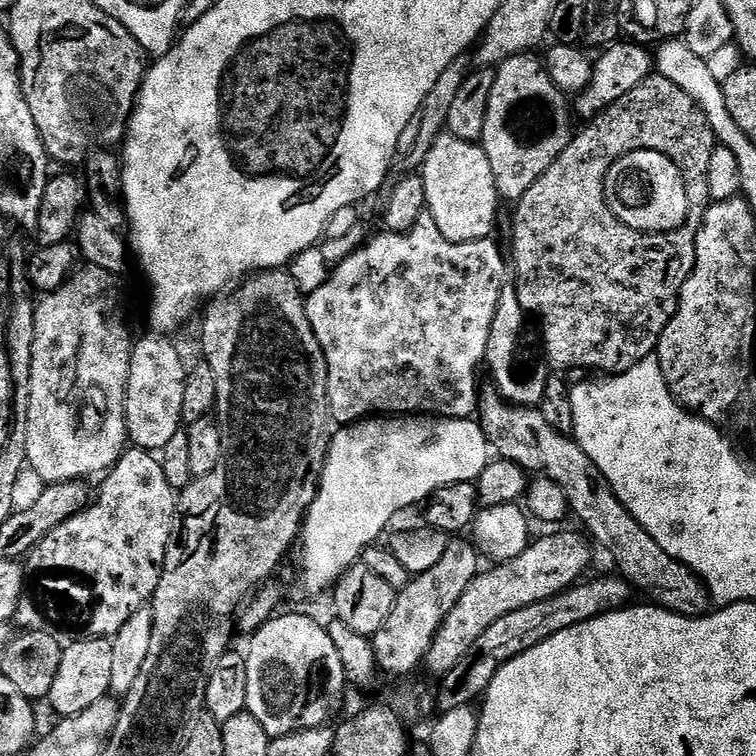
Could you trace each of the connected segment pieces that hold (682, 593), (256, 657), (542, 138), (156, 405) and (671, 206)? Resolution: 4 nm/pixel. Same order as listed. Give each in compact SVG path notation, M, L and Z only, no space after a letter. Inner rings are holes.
M481 387L478 392L478 423L491 445L491 451L497 457L513 460L515 464L522 466L525 472L543 474L558 486L562 486L562 494L566 494L571 515L577 516L584 523L583 531L597 545L600 543L612 555L612 560L616 563L617 568L615 571L627 580L637 593L638 591L645 592L648 595L645 597L650 598L651 603L671 612L677 612L680 616L707 616L709 612L713 611L713 598L700 577L691 572L682 562L670 558L670 554L666 554L666 550L662 550L662 546L658 546L658 542L654 542L654 538L650 538L650 534L646 534L646 530L642 530L642 526L626 511L622 502L618 502L618 498L612 487L606 482L602 470L598 470L598 466L594 466L590 454L586 454L586 450L582 450L579 442L561 429L550 426L550 422L546 422L539 407L510 404L496 391L495 387L487 387Z
M292 612L289 616L273 615L251 633L246 651L246 711L262 722L269 738L301 732L304 728L322 728L333 723L336 711L344 704L346 681L338 650L331 641L327 627L308 616ZM308 680L324 680L324 688L316 689Z
M539 55L511 56L498 65L495 74L482 147L490 160L499 195L505 201L519 202L572 141L574 112L569 97L554 84Z
M147 334L135 341L130 358L130 378L126 386L126 426L128 439L135 447L159 453L182 431L182 393L186 390L189 369L184 368L180 352L164 334Z
M642 150L631 152L614 166L610 166L608 177L604 183L604 197L610 206L610 210L626 226L630 226L639 232L650 232L653 234L671 234L685 227L688 220L688 184L685 173L670 158L666 158L657 152Z

